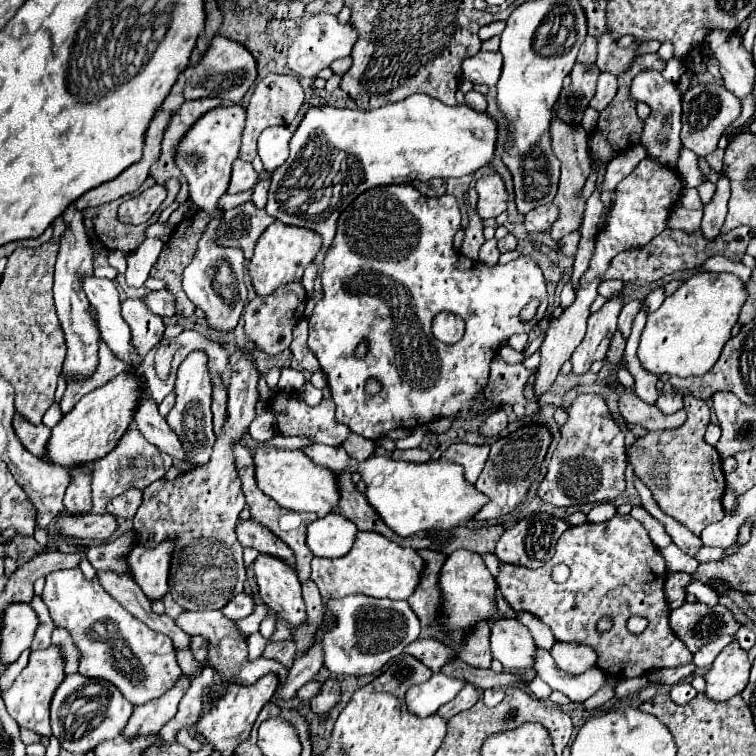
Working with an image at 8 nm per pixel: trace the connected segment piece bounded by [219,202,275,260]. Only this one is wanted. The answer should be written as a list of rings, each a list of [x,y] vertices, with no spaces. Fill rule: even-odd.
[[[245,202],[225,212],[219,230],[219,244],[243,248],[245,258],[251,260],[257,238],[273,222],[275,220],[265,212],[265,208],[257,208],[253,202]]]

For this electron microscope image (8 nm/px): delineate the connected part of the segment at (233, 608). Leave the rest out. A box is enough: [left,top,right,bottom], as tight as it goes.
[223,592,255,620]

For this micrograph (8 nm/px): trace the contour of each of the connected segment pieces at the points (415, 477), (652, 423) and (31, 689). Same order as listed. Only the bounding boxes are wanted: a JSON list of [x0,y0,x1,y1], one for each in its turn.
[[303,444,487,536],[619,390,685,430],[3,644,65,736]]

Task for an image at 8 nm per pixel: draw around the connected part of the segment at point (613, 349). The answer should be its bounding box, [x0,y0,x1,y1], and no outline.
[607,332,625,366]

